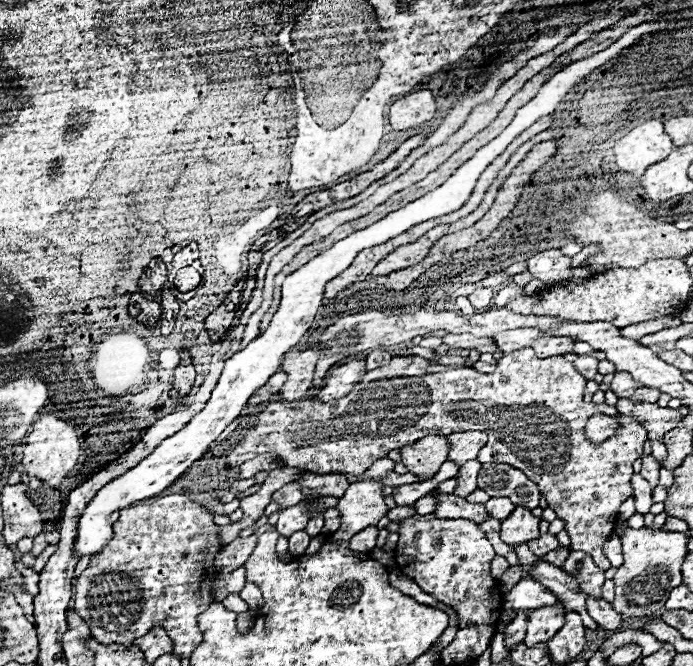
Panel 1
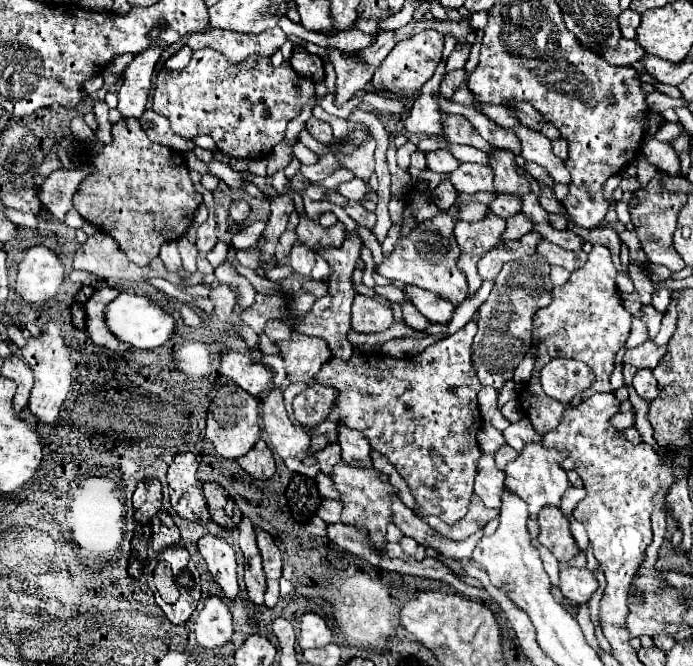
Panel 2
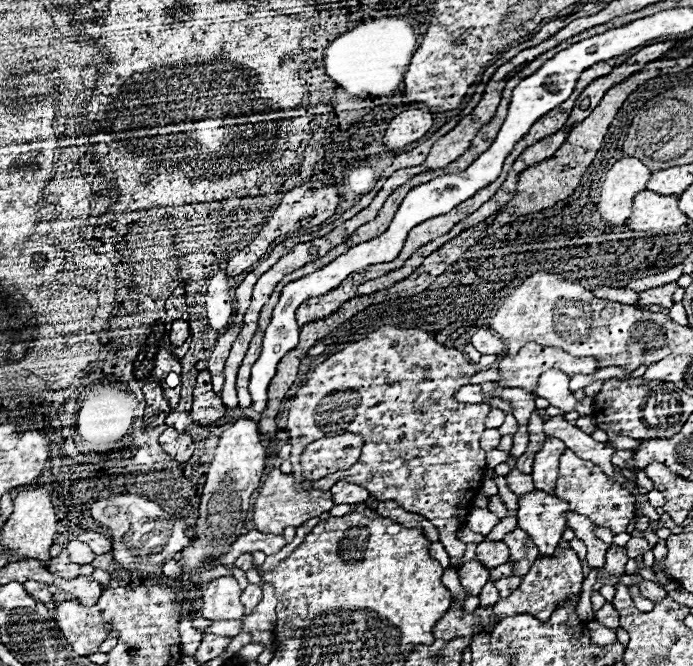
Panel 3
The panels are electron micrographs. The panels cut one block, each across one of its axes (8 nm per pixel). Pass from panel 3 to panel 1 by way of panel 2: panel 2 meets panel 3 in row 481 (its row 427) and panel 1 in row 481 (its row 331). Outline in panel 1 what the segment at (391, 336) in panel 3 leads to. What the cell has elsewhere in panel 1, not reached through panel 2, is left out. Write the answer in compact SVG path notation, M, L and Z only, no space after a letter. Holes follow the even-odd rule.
M470 460L470 464L464 464L458 470L458 488L456 488L456 496L468 496L470 492L474 492L476 488L476 478L478 478L478 470L480 470L480 462L478 460Z

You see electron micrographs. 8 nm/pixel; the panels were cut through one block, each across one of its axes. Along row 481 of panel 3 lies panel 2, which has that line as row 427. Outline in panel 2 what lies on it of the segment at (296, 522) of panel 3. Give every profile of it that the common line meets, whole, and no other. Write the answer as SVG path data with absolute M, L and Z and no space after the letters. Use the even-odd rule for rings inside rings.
M270 390L268 398L262 404L262 422L268 446L280 458L296 456L310 446L310 434L302 428L296 428L282 404L282 392Z

